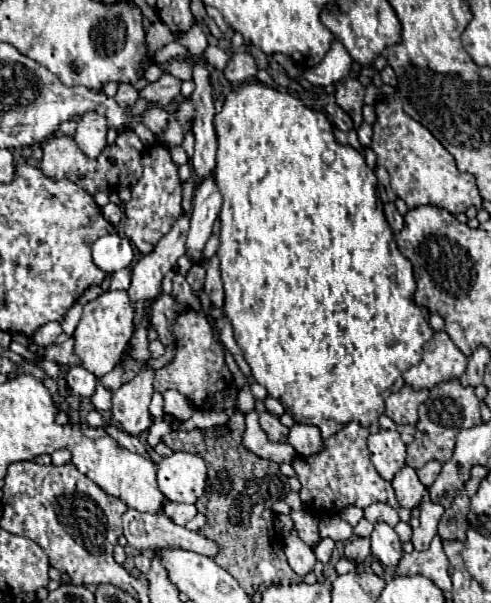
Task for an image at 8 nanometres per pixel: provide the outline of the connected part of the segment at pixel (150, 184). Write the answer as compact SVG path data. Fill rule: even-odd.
M153 145L145 147L141 153L141 165L143 165L143 175L137 181L137 185L131 189L131 201L125 205L125 223L123 223L123 233L125 237L137 247L141 255L149 255L153 247L167 235L171 225L181 217L181 179L177 173L177 165L171 159L169 149L163 149L165 153L157 151Z

